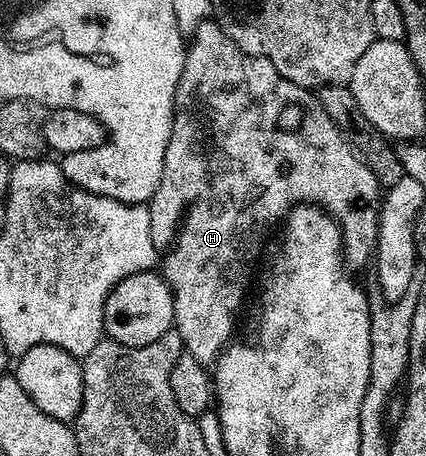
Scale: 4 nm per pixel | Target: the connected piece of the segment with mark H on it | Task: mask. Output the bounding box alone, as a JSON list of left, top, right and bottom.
[149,19,381,367]

